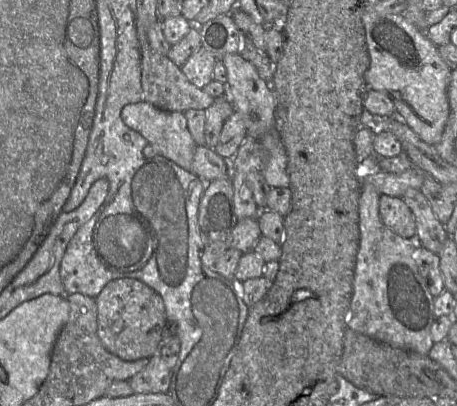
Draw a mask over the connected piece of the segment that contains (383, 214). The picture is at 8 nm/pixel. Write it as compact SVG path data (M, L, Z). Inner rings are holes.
M381 195L379 215L383 224L400 237L413 239L416 236L414 216L401 197Z

